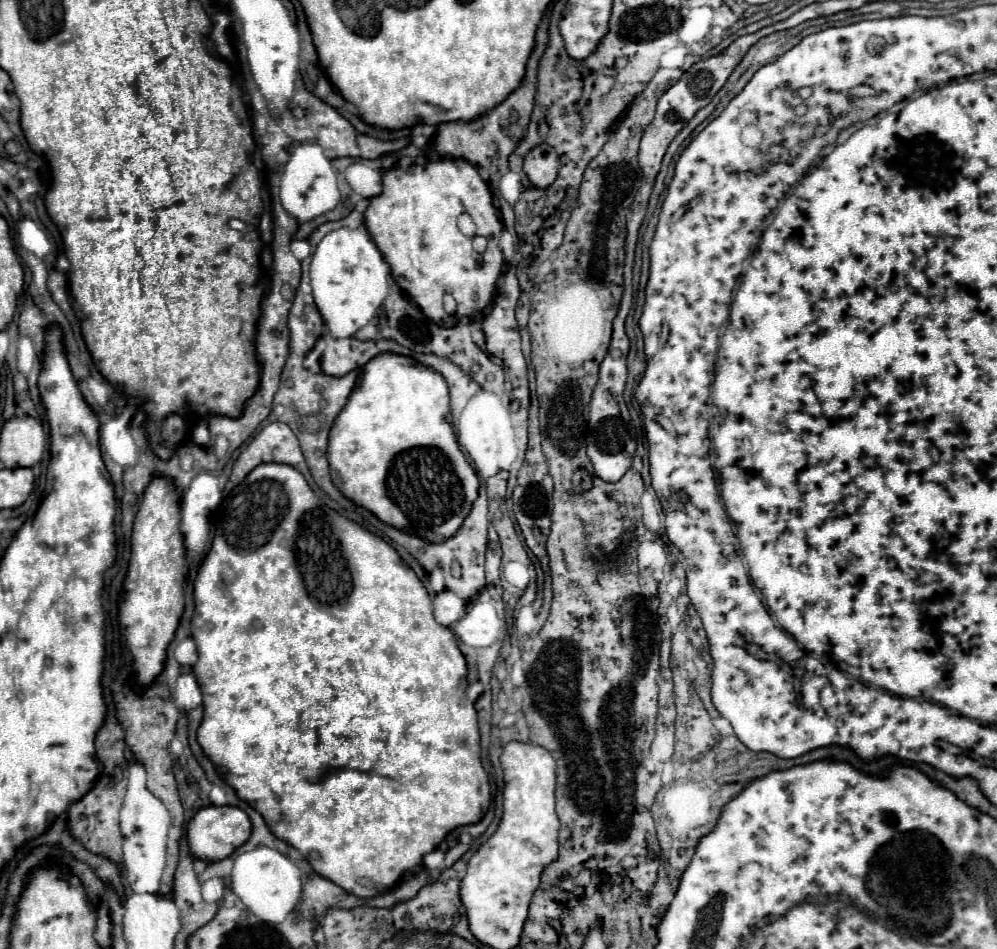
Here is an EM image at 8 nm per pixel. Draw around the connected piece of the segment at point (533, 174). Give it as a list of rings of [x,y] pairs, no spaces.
[[[541,144],[533,148],[525,156],[525,166],[523,166],[527,178],[535,188],[549,188],[559,172],[559,156],[549,144]]]

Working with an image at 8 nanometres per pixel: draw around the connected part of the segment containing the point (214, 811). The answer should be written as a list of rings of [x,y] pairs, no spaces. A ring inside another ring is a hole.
[[[207,806],[201,808],[187,826],[187,840],[189,850],[195,858],[203,862],[219,862],[229,858],[239,846],[243,846],[251,836],[251,822],[241,808],[233,806]]]

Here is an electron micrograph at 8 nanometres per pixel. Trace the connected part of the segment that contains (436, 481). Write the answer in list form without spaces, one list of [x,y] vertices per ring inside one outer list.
[[[375,356],[363,366],[361,380],[329,432],[327,460],[333,484],[345,498],[401,532],[417,536],[427,544],[449,540],[455,536],[479,496],[479,478],[459,450],[447,414],[449,390],[441,374],[407,356]]]

